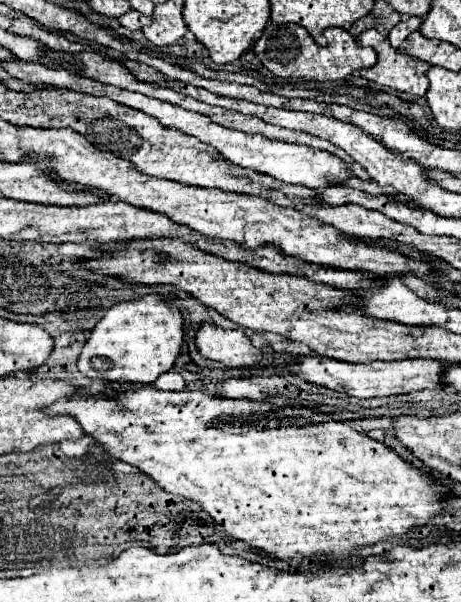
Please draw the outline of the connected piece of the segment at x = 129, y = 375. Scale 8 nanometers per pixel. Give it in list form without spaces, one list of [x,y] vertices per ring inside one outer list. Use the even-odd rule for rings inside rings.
[[[145,295],[133,301],[123,301],[107,309],[105,317],[91,331],[85,343],[77,369],[91,379],[117,383],[155,383],[161,373],[167,373],[183,343],[183,317],[173,303],[161,301],[159,295]]]

